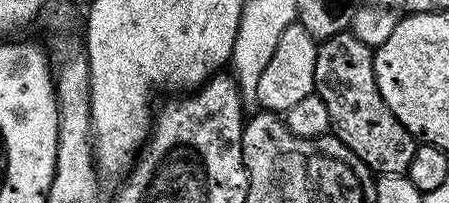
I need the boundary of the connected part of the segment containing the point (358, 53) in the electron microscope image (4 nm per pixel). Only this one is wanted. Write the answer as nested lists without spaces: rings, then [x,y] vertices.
[[[349,31],[318,42],[318,47],[315,93],[329,111],[330,132],[335,140],[345,143],[361,163],[368,165],[372,174],[406,174],[417,138],[389,111],[385,99],[381,99],[381,91],[377,91],[374,52]]]

